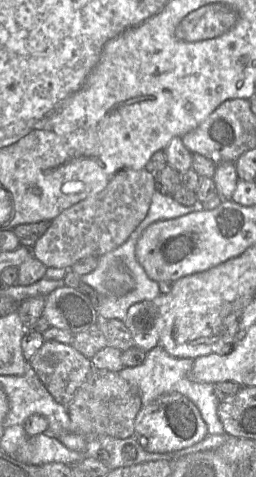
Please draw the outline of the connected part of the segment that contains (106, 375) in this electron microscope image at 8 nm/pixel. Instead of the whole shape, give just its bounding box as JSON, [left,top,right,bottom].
[67,368,142,439]

